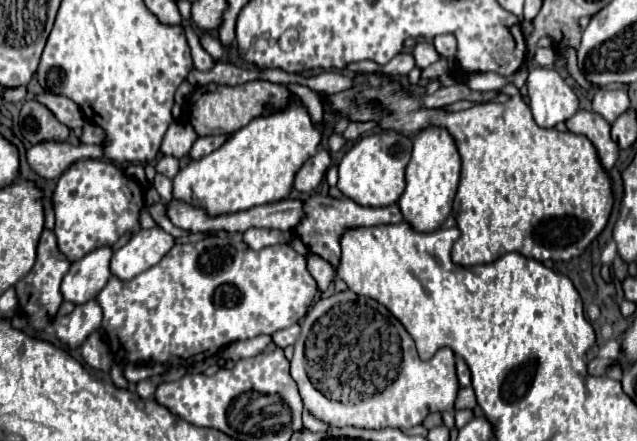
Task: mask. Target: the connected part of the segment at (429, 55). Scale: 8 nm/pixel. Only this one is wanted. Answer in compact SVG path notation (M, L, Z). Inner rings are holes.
M424 40L416 44L416 48L414 48L412 54L414 54L414 58L416 58L416 66L420 66L420 68L428 68L430 64L434 64L434 62L440 60L440 54L436 52L434 44L424 42Z

